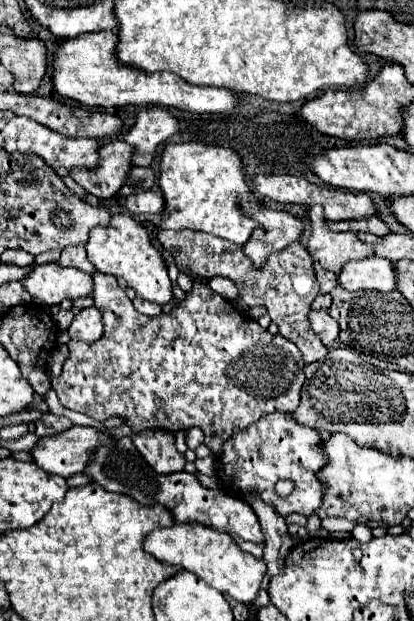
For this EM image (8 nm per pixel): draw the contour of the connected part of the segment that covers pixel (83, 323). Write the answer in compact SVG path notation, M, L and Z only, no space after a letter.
M91 306L83 308L71 322L69 326L69 336L71 340L81 340L81 342L95 342L103 336L103 320L101 312Z

